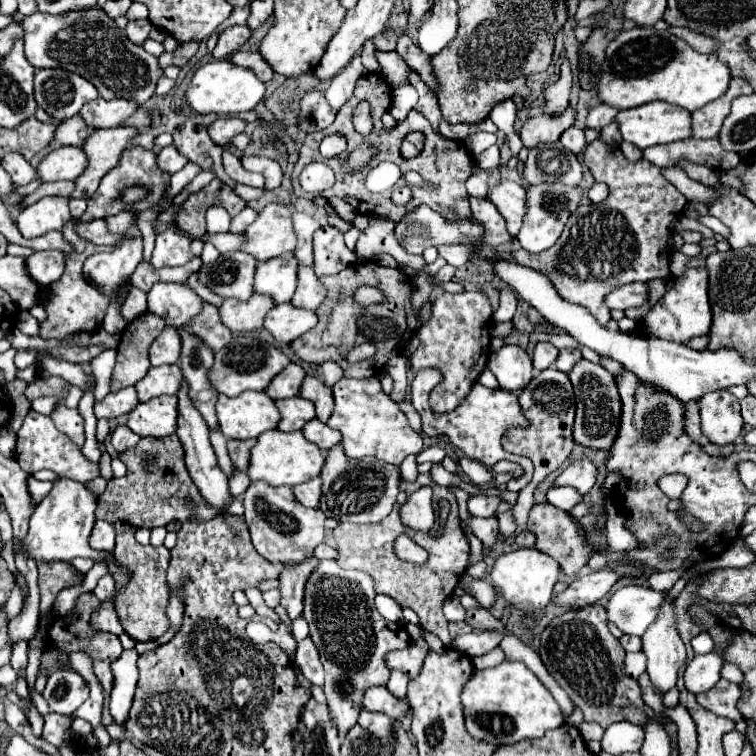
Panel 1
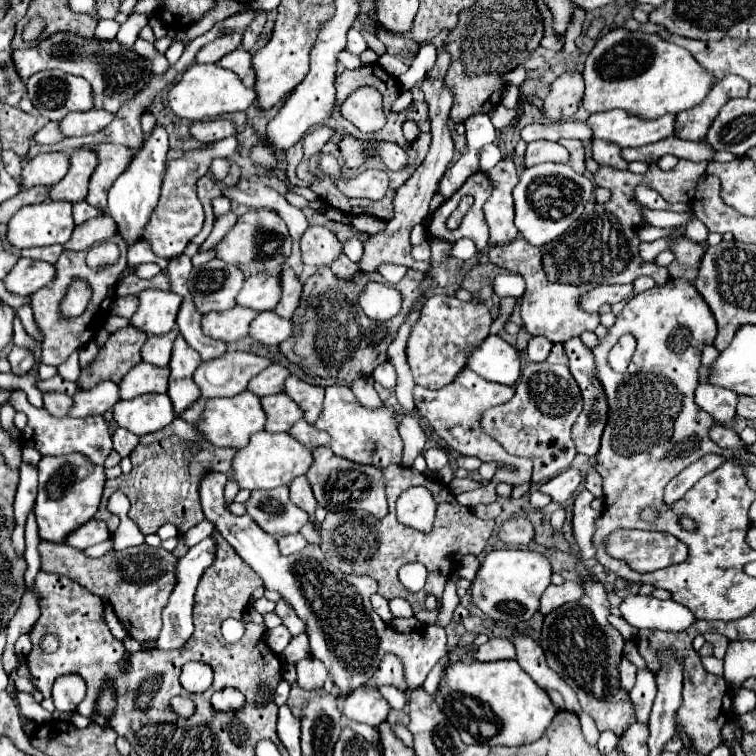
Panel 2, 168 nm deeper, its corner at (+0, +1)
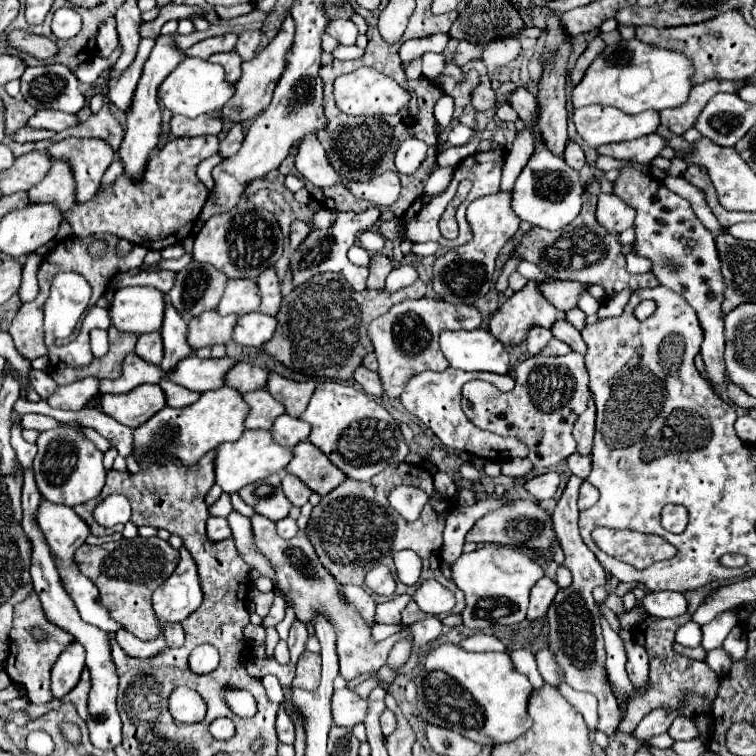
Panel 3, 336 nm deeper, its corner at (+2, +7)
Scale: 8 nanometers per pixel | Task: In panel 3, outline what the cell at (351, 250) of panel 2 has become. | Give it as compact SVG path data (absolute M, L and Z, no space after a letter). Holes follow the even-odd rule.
M353 246L351 250L349 250L349 260L353 262L353 264L359 264L359 266L367 266L369 264L369 260L371 260L371 256L369 256L369 252L365 250L365 248L361 248L361 246Z

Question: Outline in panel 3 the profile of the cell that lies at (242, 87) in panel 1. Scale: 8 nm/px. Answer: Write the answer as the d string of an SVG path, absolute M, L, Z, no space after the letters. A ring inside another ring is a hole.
M183 58L179 62L179 66L159 86L159 98L161 98L163 106L169 108L173 114L183 114L189 118L195 118L199 114L217 112L233 96L235 96L235 86L231 82L227 82L223 66L213 64L209 60L201 60L201 58Z

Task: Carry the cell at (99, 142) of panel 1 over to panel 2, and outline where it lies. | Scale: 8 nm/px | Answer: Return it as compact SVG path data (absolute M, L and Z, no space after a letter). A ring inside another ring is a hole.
M75 148L69 156L69 172L67 176L51 186L51 200L67 200L71 204L85 200L87 196L87 184L97 166L95 152L87 148Z

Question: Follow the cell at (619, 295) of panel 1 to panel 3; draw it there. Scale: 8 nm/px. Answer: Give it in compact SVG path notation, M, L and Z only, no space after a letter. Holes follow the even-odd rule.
M543 282L539 284L539 290L545 294L545 298L559 310L573 310L577 308L581 292L589 292L589 284L581 282Z

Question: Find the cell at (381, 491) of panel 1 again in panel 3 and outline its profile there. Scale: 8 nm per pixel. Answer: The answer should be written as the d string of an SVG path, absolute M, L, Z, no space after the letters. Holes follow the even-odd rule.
M303 442L293 448L293 460L285 468L285 472L295 474L321 496L329 494L347 480L347 474L335 468L335 464L331 464L331 460L311 442Z

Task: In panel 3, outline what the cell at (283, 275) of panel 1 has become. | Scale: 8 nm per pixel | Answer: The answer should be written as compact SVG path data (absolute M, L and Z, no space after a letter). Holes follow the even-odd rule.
M239 278L239 280L231 280L225 288L223 300L219 302L217 310L221 314L249 314L255 312L259 308L261 300L259 300L259 288L255 280L247 280L247 278Z

